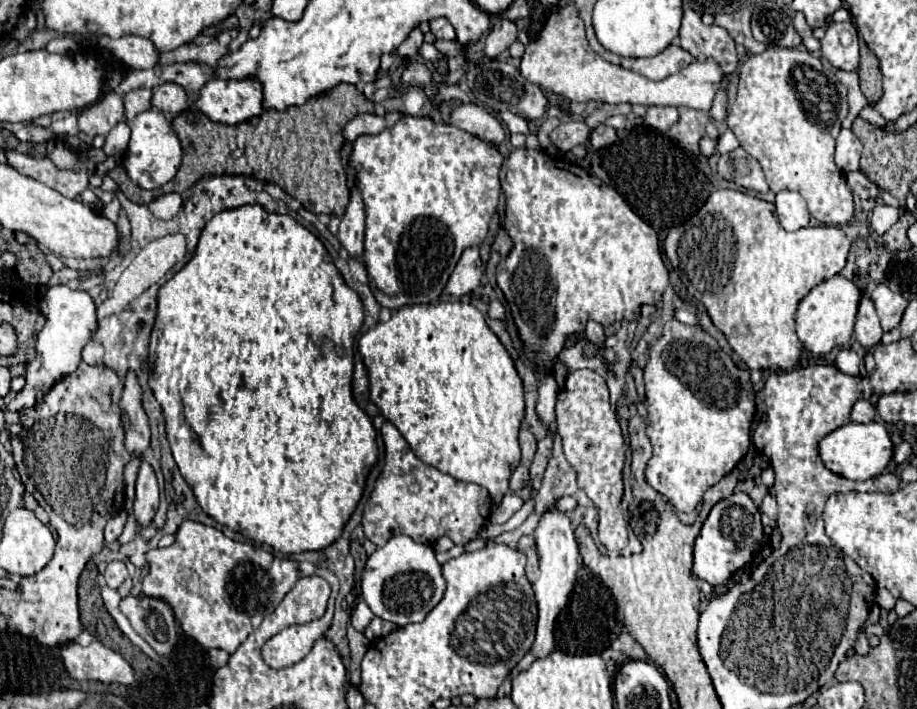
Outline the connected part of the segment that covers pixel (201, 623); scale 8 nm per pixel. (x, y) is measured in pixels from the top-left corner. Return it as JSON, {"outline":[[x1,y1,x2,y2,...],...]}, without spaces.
{"outline":[[183,521,175,543,165,549,157,547,147,551,147,563,149,575,145,577,143,593,169,603,183,633,205,649,217,647,233,653,245,641,245,637,261,625,263,617,275,611,295,581,305,575,323,577,331,585,331,597,325,615,317,621,315,631,309,631,309,645,303,645,303,651,293,651,297,659,309,653,313,643,325,635,333,619,333,603,339,591,339,581,329,569,309,561,277,559,253,543,233,541,219,529,203,523]]}

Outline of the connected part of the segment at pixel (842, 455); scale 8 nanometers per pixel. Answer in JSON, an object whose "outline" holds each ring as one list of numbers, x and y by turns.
{"outline":[[847,423,833,433,829,433,821,443,819,443,819,455,825,463,827,469,831,469,837,475,843,475,845,479,851,481,867,481,883,473,883,469,891,463,893,457,893,441,889,437,889,431,885,429,883,423]]}

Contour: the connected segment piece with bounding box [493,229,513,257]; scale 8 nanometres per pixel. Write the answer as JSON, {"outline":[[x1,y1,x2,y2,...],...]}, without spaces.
{"outline":[[501,229,501,231,499,231,499,235,497,235,497,241,495,241,495,245,493,245,493,249,495,249,497,253,501,253,501,255,505,257,505,255,509,253,509,249,511,249,511,245,513,245,513,243,511,243,511,239,509,239,509,235,507,235,507,233,505,233,505,231]]}

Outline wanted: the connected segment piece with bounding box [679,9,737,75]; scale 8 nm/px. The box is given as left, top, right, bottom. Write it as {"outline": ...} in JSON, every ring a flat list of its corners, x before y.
{"outline":[[685,9,679,41,685,51,689,51,697,61,705,61,709,57,717,59,721,69,729,75,737,67,737,51,731,35,717,25,705,25,701,15,693,9]]}

